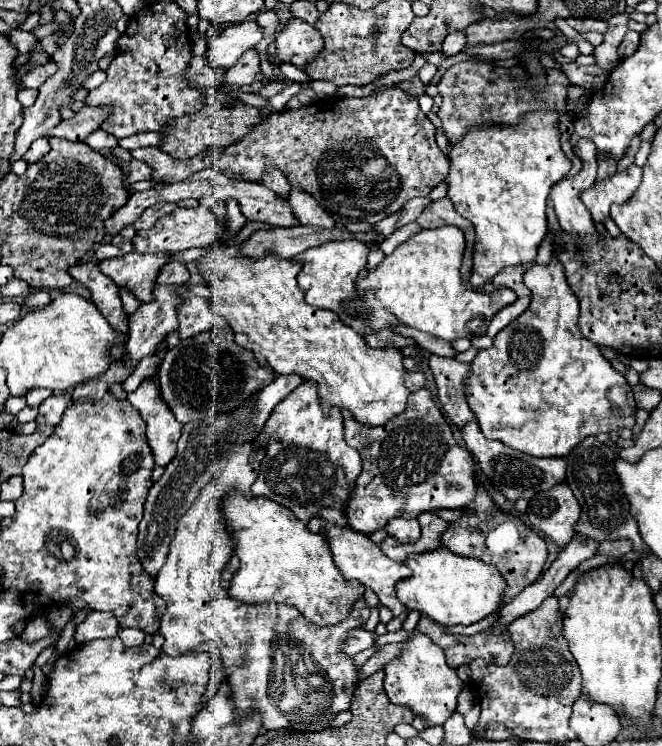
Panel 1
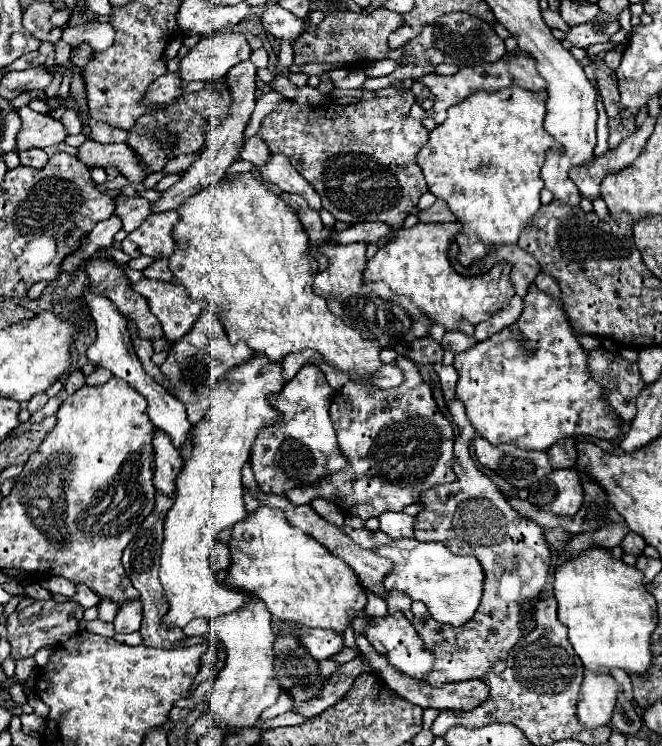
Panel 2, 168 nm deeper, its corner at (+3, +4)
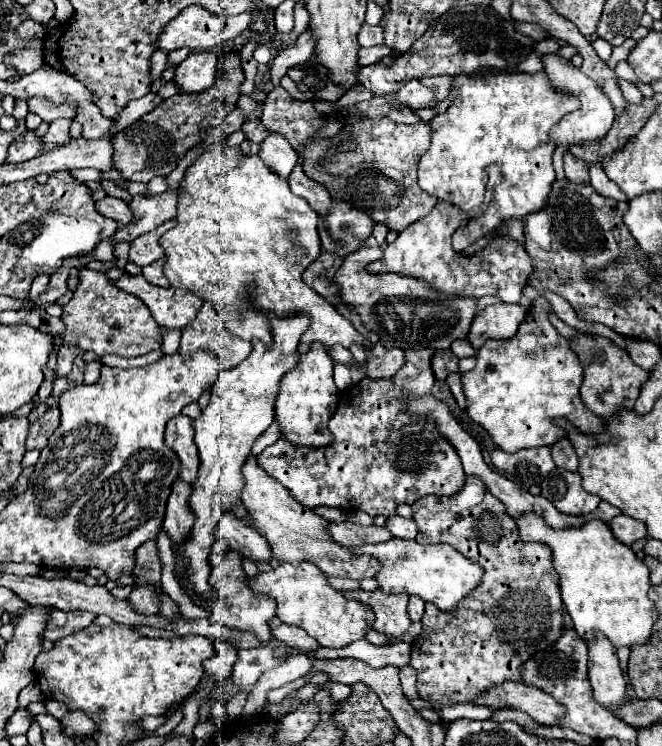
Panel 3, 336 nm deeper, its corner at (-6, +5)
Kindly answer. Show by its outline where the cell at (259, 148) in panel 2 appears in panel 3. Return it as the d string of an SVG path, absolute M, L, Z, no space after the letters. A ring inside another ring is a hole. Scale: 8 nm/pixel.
M254 118L254 120L248 120L244 122L242 126L242 132L246 134L246 140L254 142L254 144L262 144L268 136L268 130L264 128L264 124L260 122L260 118Z

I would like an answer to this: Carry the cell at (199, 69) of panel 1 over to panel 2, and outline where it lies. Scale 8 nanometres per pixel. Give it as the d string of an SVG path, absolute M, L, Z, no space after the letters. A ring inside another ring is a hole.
M167 73L165 77L161 75L157 81L153 81L149 93L145 93L145 105L169 105L181 95L181 83L183 79L179 73Z

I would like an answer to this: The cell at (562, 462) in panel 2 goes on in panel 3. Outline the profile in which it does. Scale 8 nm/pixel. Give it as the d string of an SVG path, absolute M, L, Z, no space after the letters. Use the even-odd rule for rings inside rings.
M562 438L552 446L552 458L558 468L570 470L570 472L578 470L578 456L576 456L576 450L568 438Z

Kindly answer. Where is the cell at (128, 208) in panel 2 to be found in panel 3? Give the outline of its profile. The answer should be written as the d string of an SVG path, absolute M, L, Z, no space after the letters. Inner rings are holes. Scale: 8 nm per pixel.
M106 196L106 198L98 200L98 212L102 212L108 218L118 220L122 226L126 226L126 224L130 224L134 220L130 204L126 204L120 198L112 198L112 196Z

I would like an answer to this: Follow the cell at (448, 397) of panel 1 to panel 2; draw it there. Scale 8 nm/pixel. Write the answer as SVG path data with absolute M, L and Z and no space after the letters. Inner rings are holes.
M443 363L433 367L439 375L449 413L461 429L461 435L455 439L453 461L457 481L449 485L435 485L433 489L421 493L419 503L423 505L423 511L415 517L415 539L441 541L451 553L473 555L479 559L485 573L481 605L475 617L461 625L461 629L453 629L453 625L439 625L433 621L433 617L429 617L429 611L421 603L413 603L411 607L415 615L413 625L419 637L425 641L425 649L435 653L433 671L429 677L425 677L425 681L433 687L441 687L445 683L483 679L489 671L495 671L495 665L503 665L513 645L529 629L533 629L533 599L545 589L551 567L551 553L545 545L543 529L513 513L503 493L473 463L469 455L469 441L475 435L475 429L465 415L463 403L455 397L455 385L459 379L455 367L447 367Z

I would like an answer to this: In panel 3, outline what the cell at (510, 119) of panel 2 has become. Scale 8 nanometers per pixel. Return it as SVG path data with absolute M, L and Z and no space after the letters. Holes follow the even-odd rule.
M478 72L468 74L468 76L456 76L456 78L454 78L454 86L458 86L456 98L454 98L452 106L450 106L444 114L438 114L438 116L434 116L434 118L430 120L432 130L434 130L432 142L430 142L428 152L426 152L426 154L420 158L420 162L418 162L418 184L420 184L420 188L422 188L424 192L436 196L438 200L456 204L460 210L464 210L464 212L468 214L468 224L466 224L464 228L456 230L454 236L452 236L452 242L454 242L454 250L456 250L456 252L462 252L464 248L468 248L468 246L474 244L476 240L484 238L486 234L490 234L492 230L496 230L502 222L512 220L512 218L520 218L520 220L522 220L522 218L528 216L530 212L538 212L538 210L544 206L544 202L546 202L546 198L548 198L548 194L550 194L550 190L552 190L552 184L554 184L554 180L556 180L554 168L552 168L552 154L554 154L556 144L550 140L548 132L550 132L550 128L552 128L562 116L566 116L568 112L572 112L574 108L578 108L578 100L574 100L574 98L570 98L570 96L562 96L560 92L556 92L556 90L552 88L552 84L550 84L546 72L538 72L538 74L524 74L524 72L520 72L520 74L508 74L508 72L500 72L500 74L496 74L496 76L494 76L494 74L488 74L488 72L486 72L486 76L476 76L476 74L478 74Z

